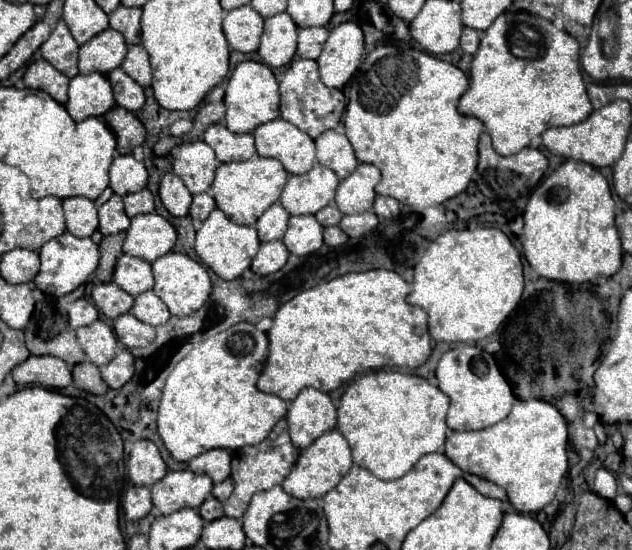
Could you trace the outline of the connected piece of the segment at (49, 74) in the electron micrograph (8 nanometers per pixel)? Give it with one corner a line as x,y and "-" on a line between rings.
38,58
28,66
28,70
24,74
24,84
28,88
48,92
60,104
66,104
66,100
68,100
68,96
66,96
68,78
62,72
58,72
52,64
48,64
44,58

